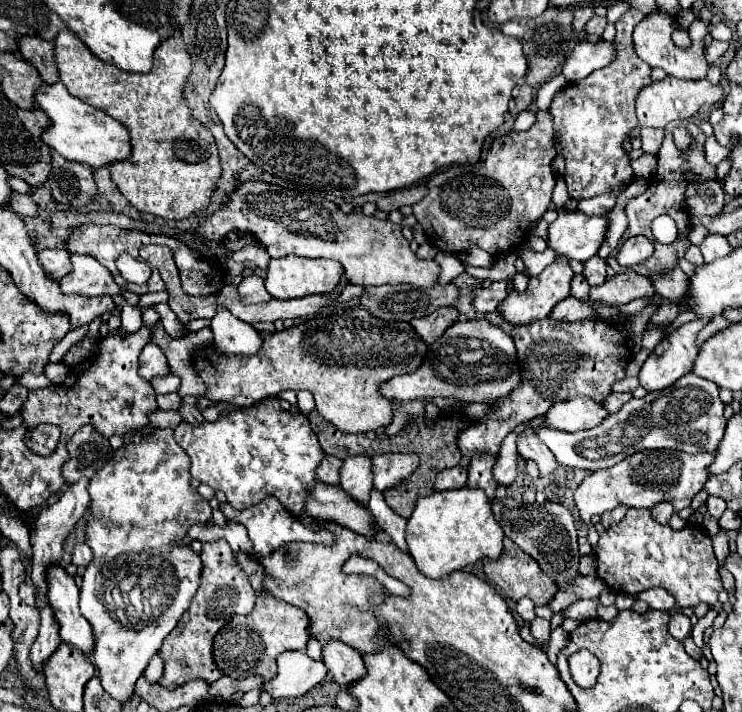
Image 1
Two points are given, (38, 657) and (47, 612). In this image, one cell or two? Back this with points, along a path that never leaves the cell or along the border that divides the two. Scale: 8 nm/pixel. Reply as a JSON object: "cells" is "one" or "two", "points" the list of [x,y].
{"cells":"one","points":[[43,655]]}

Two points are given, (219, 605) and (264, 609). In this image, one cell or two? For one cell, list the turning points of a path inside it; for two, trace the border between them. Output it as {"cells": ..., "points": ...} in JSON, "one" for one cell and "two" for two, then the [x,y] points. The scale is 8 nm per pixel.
{"cells":"two","points":[[224,675],[214,661],[213,644],[215,636],[233,616],[250,614],[255,607],[257,594]]}

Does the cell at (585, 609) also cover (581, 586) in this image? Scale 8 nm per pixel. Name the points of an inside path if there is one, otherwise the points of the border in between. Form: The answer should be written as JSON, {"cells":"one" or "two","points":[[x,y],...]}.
{"cells":"two","points":[[562,613],[570,606],[581,600],[597,600]]}

